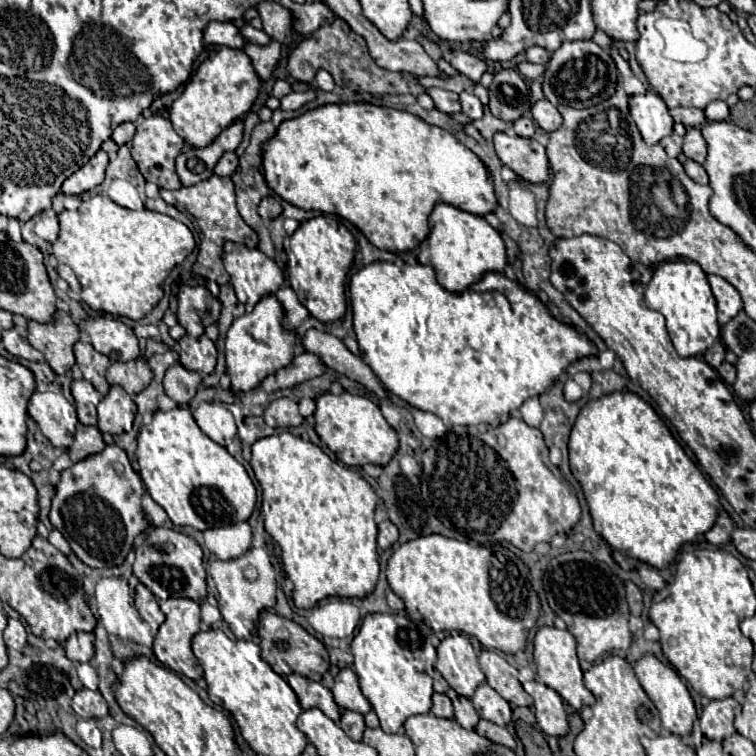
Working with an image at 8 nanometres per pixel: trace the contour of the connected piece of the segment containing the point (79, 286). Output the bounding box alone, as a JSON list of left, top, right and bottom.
[52,195,196,319]

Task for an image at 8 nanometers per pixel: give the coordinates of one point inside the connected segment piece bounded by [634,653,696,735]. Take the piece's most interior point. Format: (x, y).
(664, 686)

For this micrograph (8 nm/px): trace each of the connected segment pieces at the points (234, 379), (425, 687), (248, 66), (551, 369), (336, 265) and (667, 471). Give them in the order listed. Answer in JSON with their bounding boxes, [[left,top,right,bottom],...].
[[226,297,296,393],[350,615,436,733],[170,47,260,147],[350,261,598,427],[288,215,356,323],[568,391,720,569]]

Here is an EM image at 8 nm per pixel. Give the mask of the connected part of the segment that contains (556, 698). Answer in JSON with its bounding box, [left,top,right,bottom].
[524,681,568,737]

